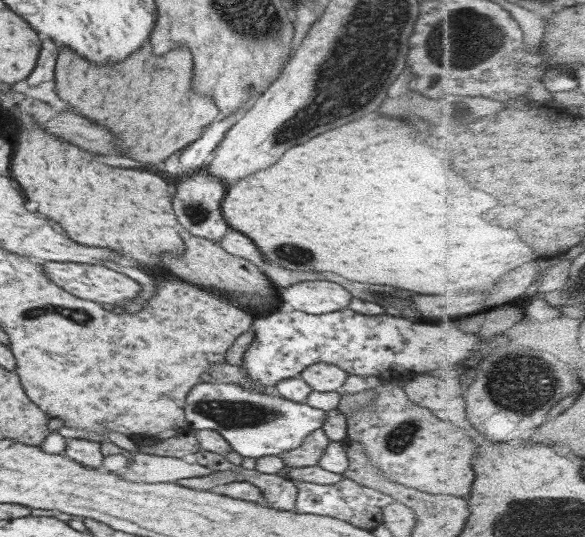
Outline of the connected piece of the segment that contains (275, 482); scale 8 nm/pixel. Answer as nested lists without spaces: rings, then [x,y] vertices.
[[[256,469],[243,472],[245,481],[254,484],[261,490],[267,507],[280,511],[294,511],[298,488],[291,480],[281,478],[276,474],[264,474]]]

